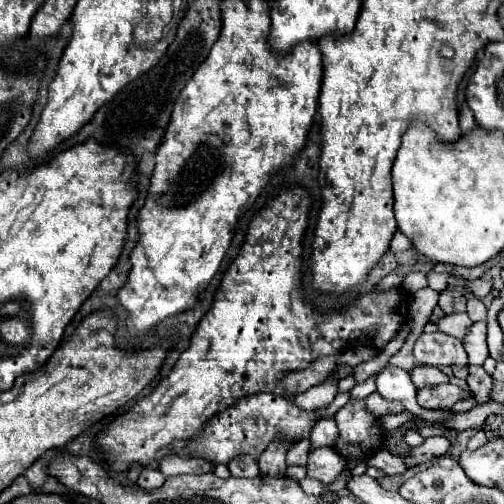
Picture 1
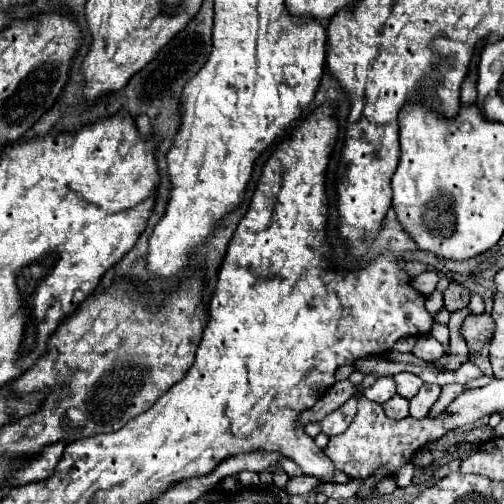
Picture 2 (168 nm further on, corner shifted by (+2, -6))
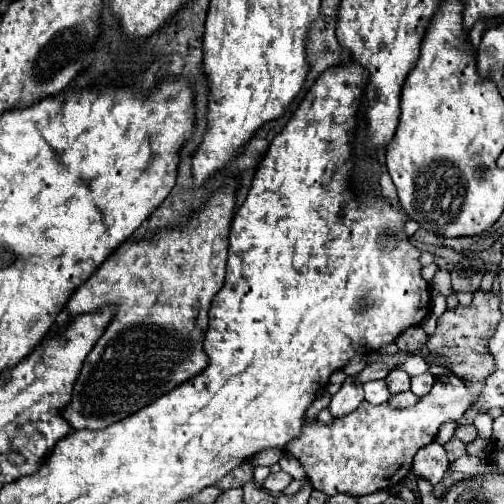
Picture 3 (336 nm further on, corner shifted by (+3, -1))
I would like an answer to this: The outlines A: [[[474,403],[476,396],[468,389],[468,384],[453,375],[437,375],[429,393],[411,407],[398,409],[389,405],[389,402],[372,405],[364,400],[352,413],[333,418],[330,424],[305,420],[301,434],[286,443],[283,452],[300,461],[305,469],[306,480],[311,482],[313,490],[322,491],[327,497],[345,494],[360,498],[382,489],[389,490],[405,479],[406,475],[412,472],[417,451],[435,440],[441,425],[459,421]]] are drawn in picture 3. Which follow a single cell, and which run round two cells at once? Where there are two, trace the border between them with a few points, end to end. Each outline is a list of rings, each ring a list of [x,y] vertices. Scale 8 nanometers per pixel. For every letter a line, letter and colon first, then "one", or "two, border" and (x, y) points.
A: one

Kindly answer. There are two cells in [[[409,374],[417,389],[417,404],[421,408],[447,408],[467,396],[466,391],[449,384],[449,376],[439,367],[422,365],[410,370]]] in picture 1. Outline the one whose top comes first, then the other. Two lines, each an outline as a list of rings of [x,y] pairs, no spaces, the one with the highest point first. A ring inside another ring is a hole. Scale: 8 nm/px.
[[[422,365],[410,370],[409,374],[416,389],[449,383],[449,376],[441,372],[439,367]]]
[[[439,384],[417,389],[417,404],[426,409],[447,408],[466,396],[466,391],[462,391],[457,385]]]

